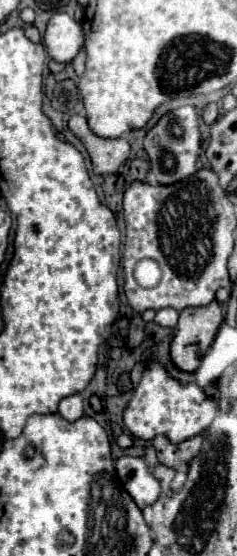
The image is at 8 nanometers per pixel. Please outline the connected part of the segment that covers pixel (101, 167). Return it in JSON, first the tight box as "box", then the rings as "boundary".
{"box":[68,115,130,175],"boundary":[[[72,115],[68,121],[70,131],[84,143],[84,147],[90,159],[94,173],[106,175],[114,173],[128,157],[130,157],[130,143],[126,139],[104,139],[92,133],[88,127],[88,121],[82,115]]]}

